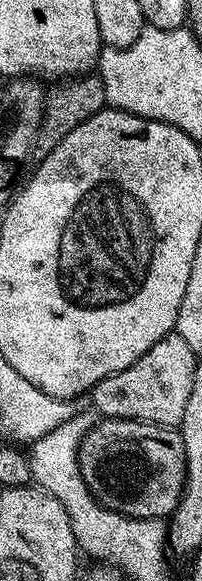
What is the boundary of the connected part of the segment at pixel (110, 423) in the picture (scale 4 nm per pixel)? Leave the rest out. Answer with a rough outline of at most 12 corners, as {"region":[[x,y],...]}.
{"region":[[99,418],[78,446],[84,485],[130,519],[174,514],[181,430]]}

